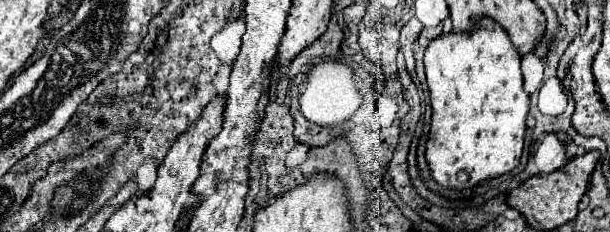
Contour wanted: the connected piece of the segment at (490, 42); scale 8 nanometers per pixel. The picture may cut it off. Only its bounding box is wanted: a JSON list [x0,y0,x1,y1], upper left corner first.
[424,18,530,190]

